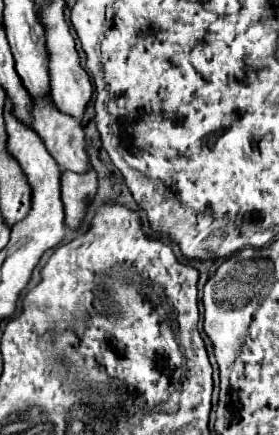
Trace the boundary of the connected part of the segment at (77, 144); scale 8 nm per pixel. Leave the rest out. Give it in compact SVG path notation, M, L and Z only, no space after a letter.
M33 101L35 105L35 133L43 139L49 155L65 171L85 173L91 161L85 149L85 133L77 121L63 117L51 101Z

